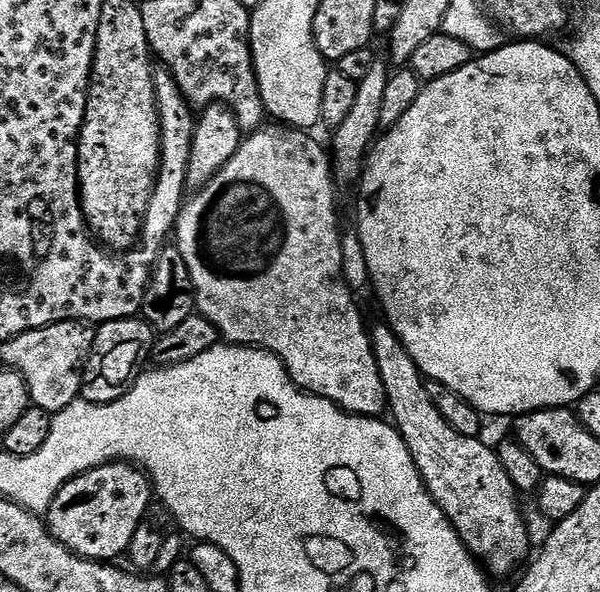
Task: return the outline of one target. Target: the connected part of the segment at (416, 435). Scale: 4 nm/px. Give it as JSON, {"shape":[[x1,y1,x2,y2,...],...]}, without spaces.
{"shape":[[379,323,375,329,373,326,369,330,369,334,370,345,374,348,374,358,380,371,380,379,384,379,389,416,392,418,398,434,404,439,408,451,420,471,426,490,432,495,434,502,442,508,444,515,457,531,458,538,466,544,466,550,470,552,471,557,481,562,491,574,493,574,492,572,512,572,522,560,525,562,531,556,530,533,526,530,526,521,522,518,521,507,518,506,519,494,515,490,508,471,504,471,504,463,498,458,497,452,493,448,490,450,485,445,485,440,460,435,460,431,453,429,442,418,440,411,436,411,426,390,427,378,422,376,412,355,408,355,404,343,400,343,396,331,392,331,390,325]]}

